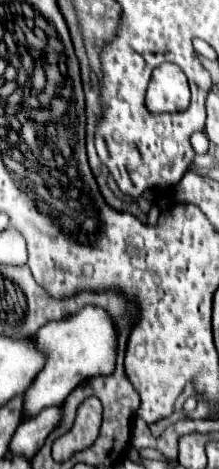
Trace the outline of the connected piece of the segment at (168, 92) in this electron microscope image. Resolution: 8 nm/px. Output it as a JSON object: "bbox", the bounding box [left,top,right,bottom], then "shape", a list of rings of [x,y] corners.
{"bbox":[145,63,190,115],"shape":[[[172,63],[157,67],[152,73],[145,102],[152,115],[184,111],[190,105],[190,89],[180,67]]]}

